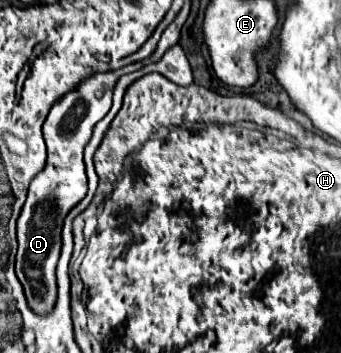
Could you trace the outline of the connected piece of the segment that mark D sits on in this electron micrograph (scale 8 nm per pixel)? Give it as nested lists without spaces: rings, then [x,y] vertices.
[[[128,68],[92,76],[76,92],[62,96],[50,110],[44,122],[44,140],[48,146],[46,168],[32,180],[26,204],[18,218],[18,254],[16,254],[16,276],[24,286],[28,306],[34,314],[48,314],[56,304],[56,264],[62,248],[62,222],[66,214],[86,196],[88,180],[84,170],[82,152],[92,136],[92,128],[100,122],[110,106],[112,92],[120,76],[128,74]]]

